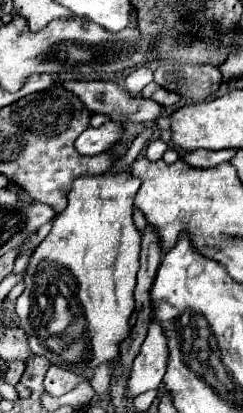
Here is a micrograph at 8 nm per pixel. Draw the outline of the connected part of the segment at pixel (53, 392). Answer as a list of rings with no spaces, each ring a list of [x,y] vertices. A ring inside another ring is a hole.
[[[51,365],[46,373],[43,385],[50,396],[62,396],[74,390],[84,378],[74,372],[66,372],[63,368]]]

